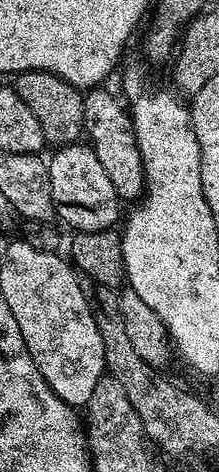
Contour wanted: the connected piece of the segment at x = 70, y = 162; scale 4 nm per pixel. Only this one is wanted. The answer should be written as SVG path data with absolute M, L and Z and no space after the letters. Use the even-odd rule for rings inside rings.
M83 142L62 145L55 157L50 157L47 165L49 190L53 194L56 217L71 227L75 232L97 232L110 229L120 219L121 201L109 174L97 162L97 154Z

